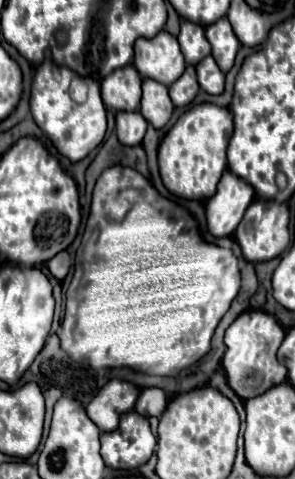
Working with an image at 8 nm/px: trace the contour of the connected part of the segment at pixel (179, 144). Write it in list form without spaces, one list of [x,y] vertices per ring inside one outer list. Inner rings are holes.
[[[199,103],[183,113],[159,147],[159,171],[165,187],[185,199],[205,201],[217,191],[217,181],[227,167],[227,143],[233,135],[233,117],[229,109],[213,103]]]

